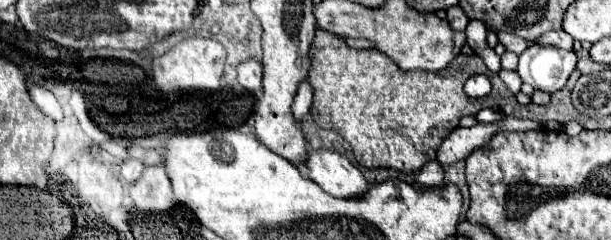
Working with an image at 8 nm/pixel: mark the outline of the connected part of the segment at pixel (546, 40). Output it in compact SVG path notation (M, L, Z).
M549 31L543 37L537 39L539 45L553 45L553 47L561 47L561 49L573 49L573 37L569 37L569 33L565 31Z

